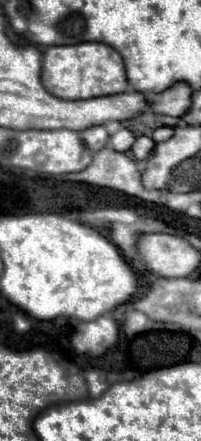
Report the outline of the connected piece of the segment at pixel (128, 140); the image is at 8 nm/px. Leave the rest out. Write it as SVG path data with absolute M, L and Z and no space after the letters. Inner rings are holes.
M120 129L110 137L110 145L116 151L128 151L132 147L132 143L134 143L134 135L128 129Z

